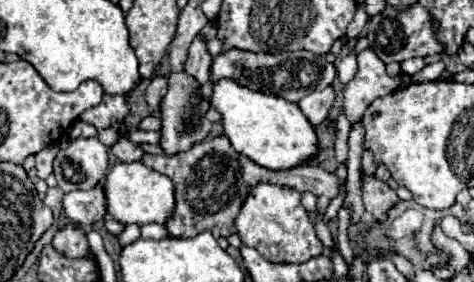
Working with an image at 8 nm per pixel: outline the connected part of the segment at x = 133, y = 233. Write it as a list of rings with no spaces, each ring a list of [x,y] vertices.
[[[130,224],[130,226],[126,226],[124,232],[118,236],[118,242],[120,242],[120,246],[126,246],[126,244],[138,240],[138,238],[140,238],[140,226],[138,226],[138,224]]]

